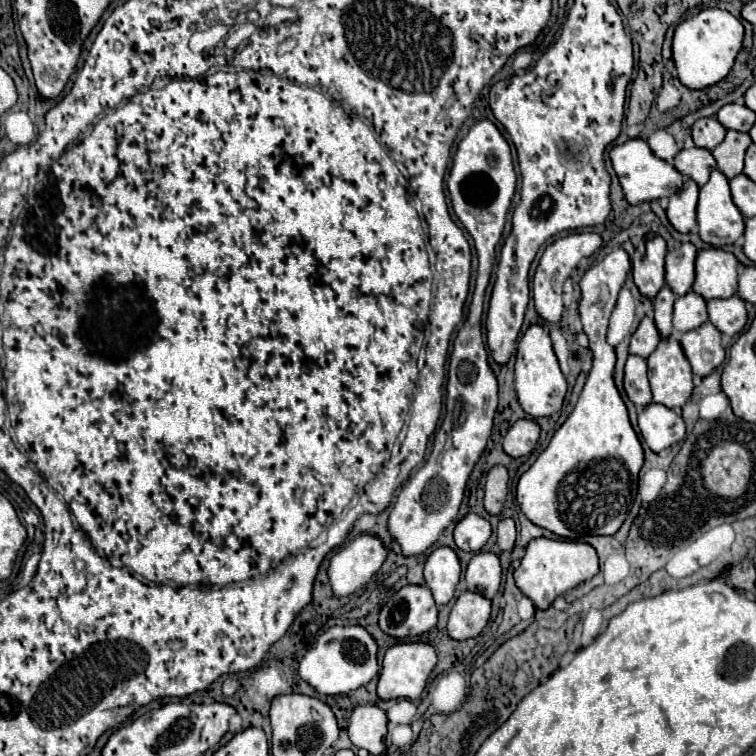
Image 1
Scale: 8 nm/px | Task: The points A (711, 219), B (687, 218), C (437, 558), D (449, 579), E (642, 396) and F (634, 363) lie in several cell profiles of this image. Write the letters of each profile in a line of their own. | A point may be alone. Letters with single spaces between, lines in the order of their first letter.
A
B
C D
E F

